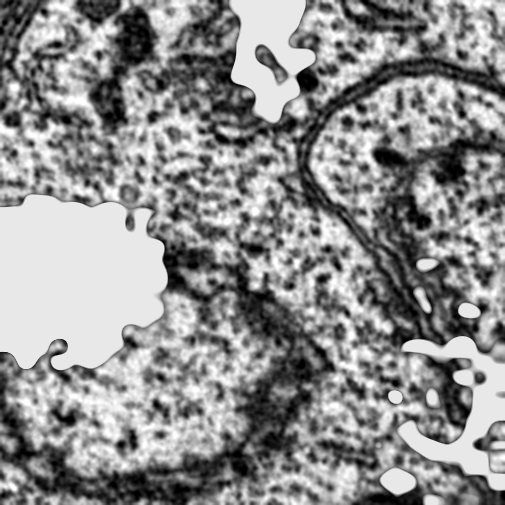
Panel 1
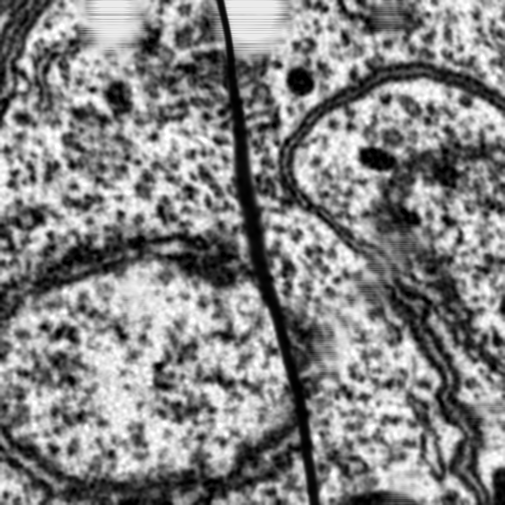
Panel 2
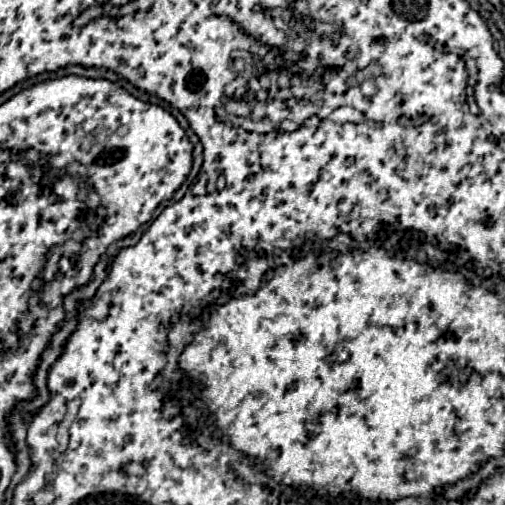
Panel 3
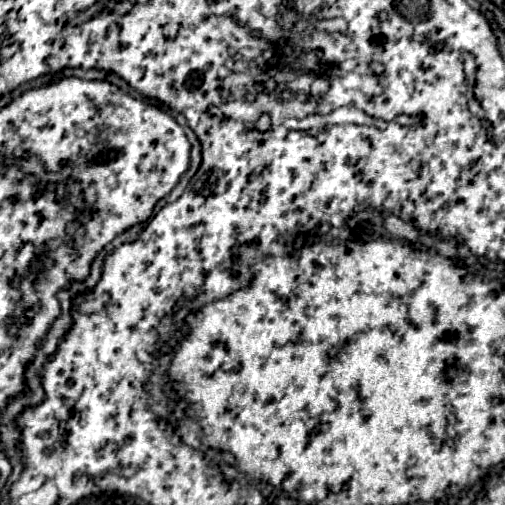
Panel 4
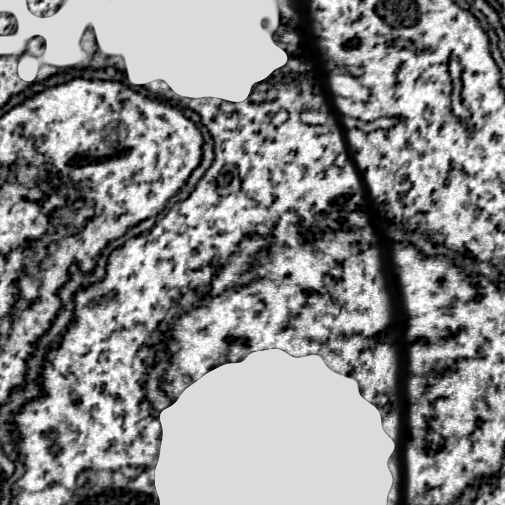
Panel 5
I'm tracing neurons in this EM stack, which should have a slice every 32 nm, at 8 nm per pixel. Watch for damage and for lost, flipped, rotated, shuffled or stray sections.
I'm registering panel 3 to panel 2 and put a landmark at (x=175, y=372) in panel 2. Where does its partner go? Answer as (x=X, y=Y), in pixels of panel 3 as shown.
(x=341, y=374)

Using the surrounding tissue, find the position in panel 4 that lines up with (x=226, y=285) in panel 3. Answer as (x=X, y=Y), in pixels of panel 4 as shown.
(x=226, y=285)

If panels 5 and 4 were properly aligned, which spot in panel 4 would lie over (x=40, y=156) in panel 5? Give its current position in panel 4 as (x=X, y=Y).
(x=30, y=158)

